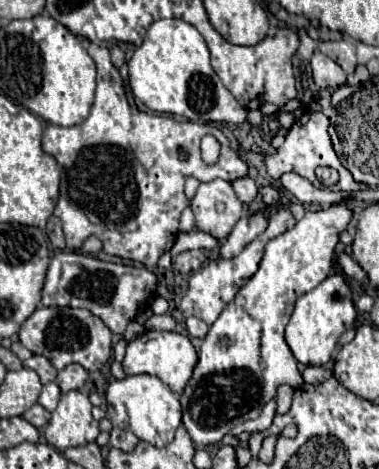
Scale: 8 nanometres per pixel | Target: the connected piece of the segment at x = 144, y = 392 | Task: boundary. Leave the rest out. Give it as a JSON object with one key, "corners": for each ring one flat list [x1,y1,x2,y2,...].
{"corners":[[144,373,112,381,106,389,106,401,108,401,106,417,112,421,114,427,128,429,140,441,152,443,154,447,168,445,174,439,174,433,182,421,178,397,170,391,168,385,158,381,158,377,150,377]]}

